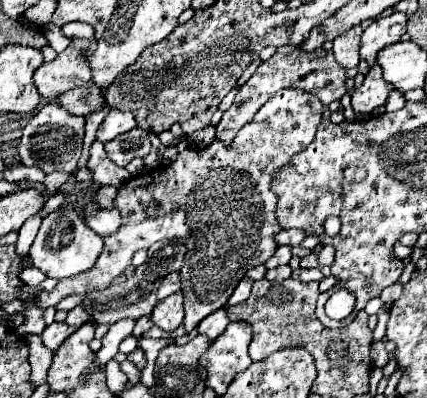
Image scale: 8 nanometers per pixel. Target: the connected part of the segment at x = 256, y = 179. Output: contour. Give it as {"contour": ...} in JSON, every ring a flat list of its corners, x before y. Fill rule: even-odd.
{"contour":[[282,89,260,107,260,111,256,113,256,117,250,123,246,123,236,133,236,137,232,139,232,145,226,145,220,139,214,139,210,145,206,145,202,149,190,147,190,149,182,151,178,155,178,159,170,165,158,167,154,171,144,171,142,175,132,177,122,187,118,187,118,195,114,201,116,209,122,213,122,225,120,225,118,233,104,237,104,251,100,253,94,267,88,273,78,273,74,277,62,279,54,287,54,291,50,291,50,293,42,291,36,297,36,301,32,301,32,303,46,309,50,305,56,305,66,295,72,295,72,293,80,295,86,291,106,289,116,277,120,277,126,271,126,267,132,261,132,255,138,249,148,249,156,239,178,239,186,245,184,265,178,271,178,275,180,275,182,293,184,293,184,311,186,311,184,327,190,333,206,315,210,315,216,309,226,305,234,287,238,285,238,281,244,277,244,273,248,269,266,263,274,255,274,251,278,247,274,237,278,235,278,231,282,231,282,227,276,221,278,195,272,191,270,183,272,183,274,175,278,173,278,169,282,169,284,165,290,163,292,155,300,153,308,143,314,141,316,127,318,127,320,119,322,119,322,103,318,97,314,97,306,91,300,91,300,89],[152,197,160,203,158,217,144,215,146,203]]}

